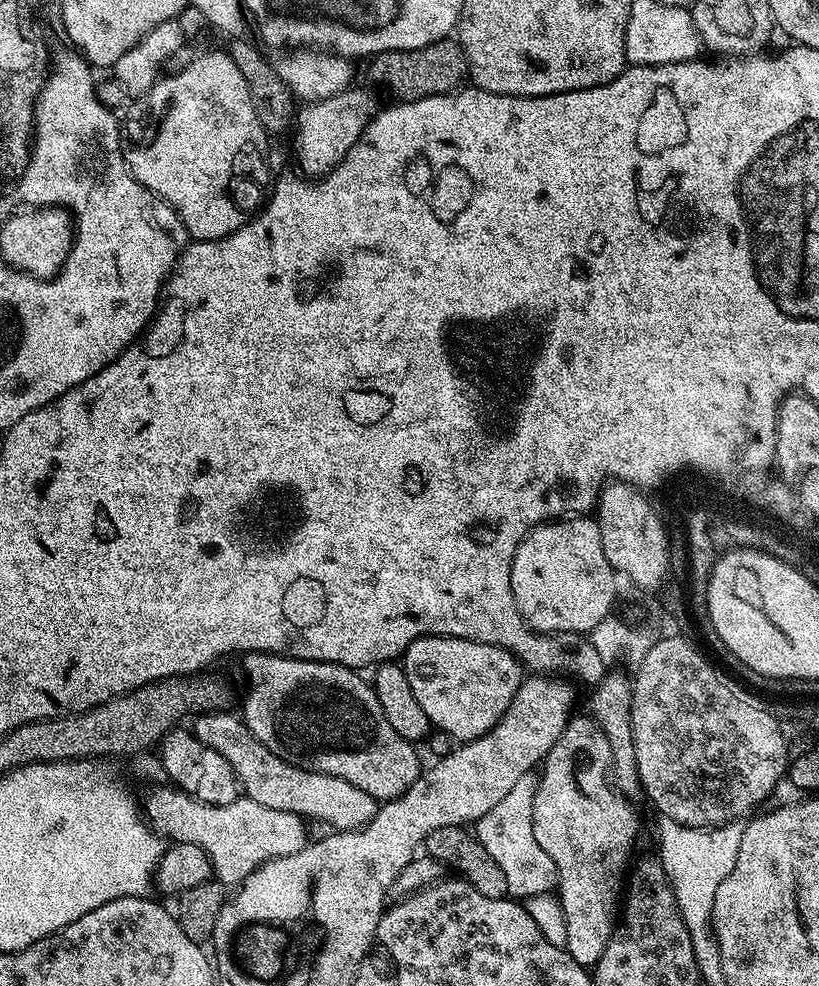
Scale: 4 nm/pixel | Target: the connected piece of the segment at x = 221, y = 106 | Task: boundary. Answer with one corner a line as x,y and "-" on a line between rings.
220,50
220,52
208,52
205,56
196,56
181,72
176,72
173,76
166,76
157,79
152,89
145,96
133,99
131,101
132,109
129,110
128,117
123,117
122,147
124,149
124,161
128,164
128,169
132,171
132,177
138,183
146,186
146,190
150,190
155,196
166,201
179,214
180,221
184,224
184,228
193,241
221,240
230,234
234,234
253,216
257,215
270,195
267,156
268,136
264,133
267,132
266,125
258,118
252,95
246,86
246,78
242,78
242,70
238,70
238,66
234,66
232,57
228,55
227,51

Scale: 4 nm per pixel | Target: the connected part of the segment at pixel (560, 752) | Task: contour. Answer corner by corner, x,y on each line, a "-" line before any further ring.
594,722
589,723
588,732
575,726
565,728
558,742
554,742
554,746
544,757
543,768
544,772
539,773
539,784
534,796
534,836
557,867
558,899
565,914
566,950
574,958
574,962
595,966
598,958
602,958
602,950
606,950
606,942
610,942
612,930
618,923
622,889
630,868
628,855
636,844
636,831
640,828
640,820
632,809
633,801
621,794
610,779
610,741
606,738
602,726

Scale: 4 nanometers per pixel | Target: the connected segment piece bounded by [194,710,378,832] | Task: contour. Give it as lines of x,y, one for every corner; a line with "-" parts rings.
217,710
197,715
194,731
200,741
210,746
210,750
218,750
218,754
230,762
247,799
262,802
262,806
270,806
270,810
286,810
309,821
321,820
329,824
329,829
341,832
355,832
372,821
378,802
366,794
366,790
358,790
358,786
350,786
350,782
342,778
308,772
278,758
278,754
254,738
239,715
231,716
230,713
228,710

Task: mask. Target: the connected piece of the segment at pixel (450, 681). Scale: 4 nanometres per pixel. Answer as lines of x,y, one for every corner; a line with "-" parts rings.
453,636
418,638
405,650
402,667
414,698
418,698
418,706
426,710
429,725
441,728
456,742
473,740
490,731
506,714
522,683
522,665
515,654

